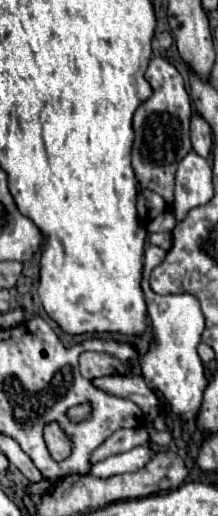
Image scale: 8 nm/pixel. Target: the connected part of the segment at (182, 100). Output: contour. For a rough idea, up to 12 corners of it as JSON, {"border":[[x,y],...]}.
{"border":[[161,56],[153,96],[133,116],[141,188],[171,204],[177,164],[193,150],[191,98]]}

